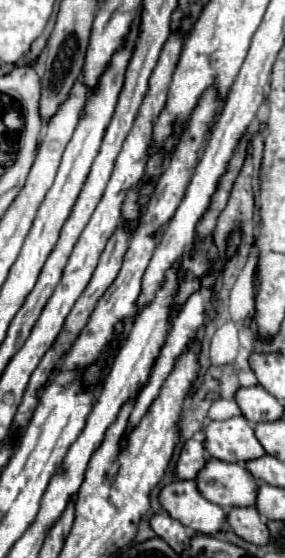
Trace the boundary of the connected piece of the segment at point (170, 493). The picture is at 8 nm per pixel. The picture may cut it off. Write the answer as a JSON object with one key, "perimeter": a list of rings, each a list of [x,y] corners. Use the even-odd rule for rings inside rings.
{"perimeter":[[[173,480],[163,486],[159,502],[171,518],[177,518],[183,526],[195,532],[215,534],[225,524],[223,508],[205,500],[197,490],[195,480]]]}

